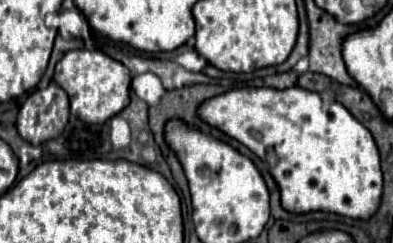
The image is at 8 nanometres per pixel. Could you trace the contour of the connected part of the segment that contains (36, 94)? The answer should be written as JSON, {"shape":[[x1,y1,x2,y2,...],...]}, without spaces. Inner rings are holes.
{"shape":[[49,83,45,89,35,89,20,107,17,116,19,135,41,145,63,133,70,115,69,96,57,83]]}

